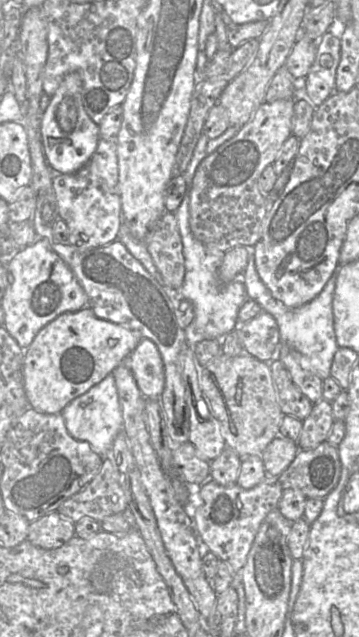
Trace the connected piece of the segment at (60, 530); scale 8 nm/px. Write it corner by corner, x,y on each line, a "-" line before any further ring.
55,511
29,525
27,539
43,549
58,548
75,535
75,523

